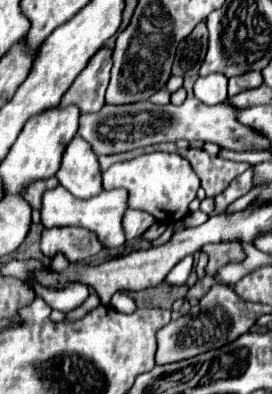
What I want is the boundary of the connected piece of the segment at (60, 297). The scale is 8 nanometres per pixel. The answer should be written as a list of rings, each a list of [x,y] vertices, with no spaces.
[[[80,283],[66,285],[64,289],[44,289],[44,285],[36,285],[36,295],[42,297],[52,309],[72,311],[88,297],[88,287]]]

